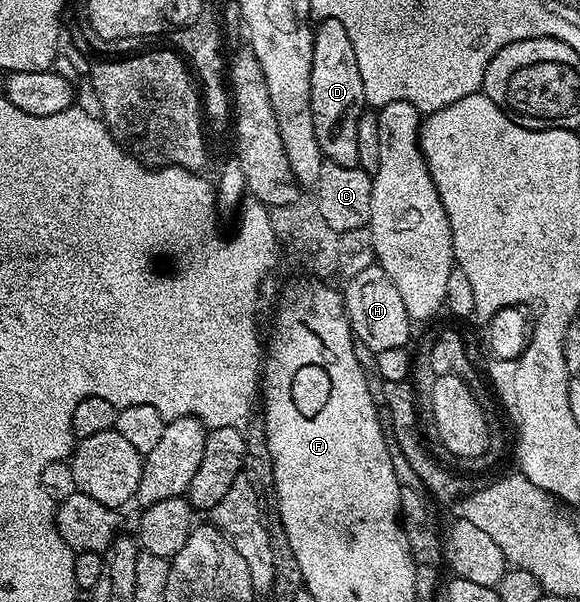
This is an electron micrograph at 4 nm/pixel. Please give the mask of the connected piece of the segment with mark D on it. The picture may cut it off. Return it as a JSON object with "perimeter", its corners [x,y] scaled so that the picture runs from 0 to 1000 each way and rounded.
{"perimeter":[[[557,30],[552,38],[540,50],[543,65],[533,126],[540,219],[547,219],[547,239],[562,267],[616,276],[616,213],[622,206],[622,193],[634,181],[622,120],[616,115],[616,93],[588,33]]]}

